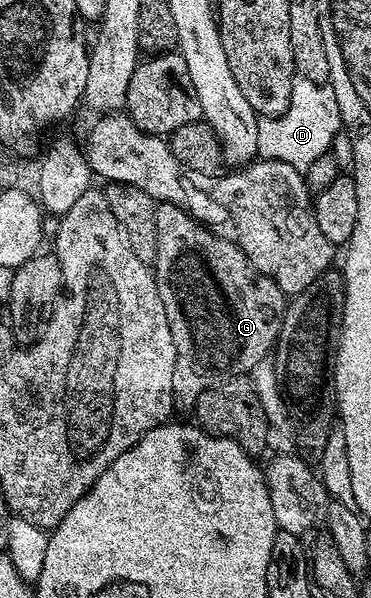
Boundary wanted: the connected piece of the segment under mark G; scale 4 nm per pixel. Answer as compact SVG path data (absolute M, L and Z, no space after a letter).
M157 203L156 216L158 217L158 253L156 254L156 262L154 264L154 274L156 284L158 285L158 293L162 297L162 305L168 314L170 333L174 337L174 349L176 350L172 401L179 410L181 407L182 410L191 412L195 408L198 397L202 393L206 393L206 389L210 389L214 385L225 383L231 379L247 376L260 362L267 360L273 354L276 340L280 338L280 326L284 320L286 296L282 289L278 289L278 285L273 279L263 275L248 260L246 253L242 253L242 249L238 249L238 245L234 245L230 241L218 237L213 231L209 231L204 224L199 223L193 215L187 215L178 205L174 205L173 203Z

